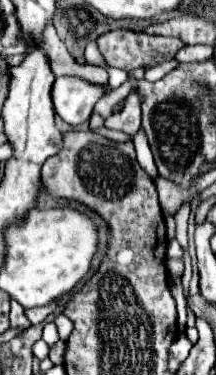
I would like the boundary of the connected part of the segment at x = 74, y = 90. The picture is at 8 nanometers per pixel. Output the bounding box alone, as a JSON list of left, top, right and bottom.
[51,76,105,126]

